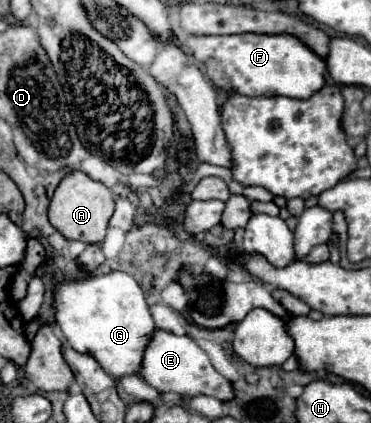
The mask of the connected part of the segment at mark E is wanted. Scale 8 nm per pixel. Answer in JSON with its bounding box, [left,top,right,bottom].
[140,331,234,401]

